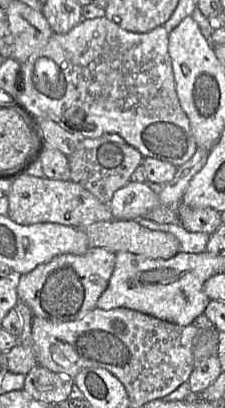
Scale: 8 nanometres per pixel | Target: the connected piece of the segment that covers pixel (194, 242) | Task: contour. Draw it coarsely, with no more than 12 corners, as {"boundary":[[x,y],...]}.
{"boundary":[[143,217],[138,223],[173,234],[180,252],[206,251],[209,234],[187,231],[181,223],[158,223]]}

